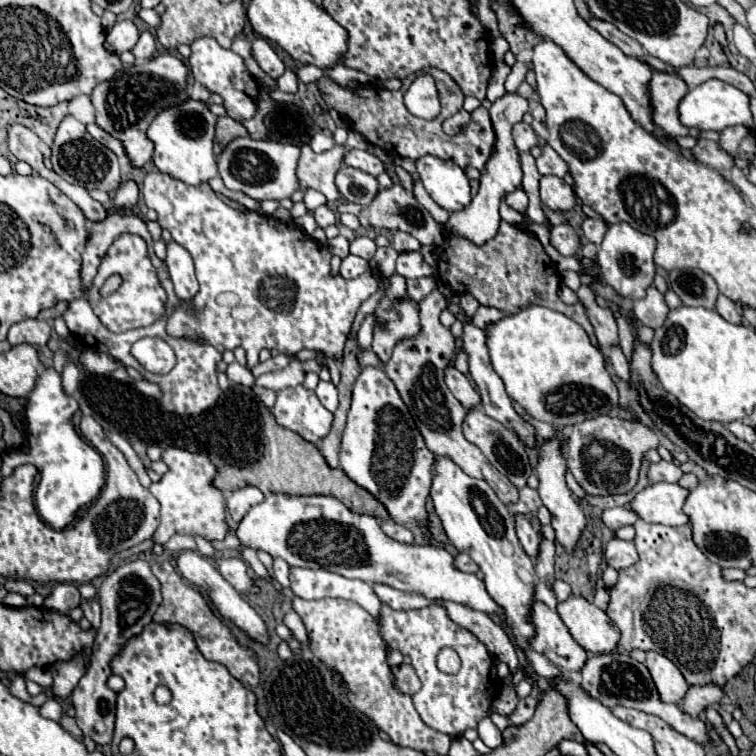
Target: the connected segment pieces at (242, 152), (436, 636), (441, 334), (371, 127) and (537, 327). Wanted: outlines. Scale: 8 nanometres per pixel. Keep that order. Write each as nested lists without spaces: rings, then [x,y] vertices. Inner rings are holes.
[[[235,138],[225,146],[219,156],[219,174],[227,188],[241,190],[255,200],[283,200],[299,188],[297,162],[301,150],[295,144],[283,142],[263,142],[247,138]]]
[[[383,604],[383,616],[379,620],[379,626],[391,650],[401,650],[411,656],[411,664],[417,670],[417,676],[421,678],[423,686],[417,694],[413,694],[413,704],[421,720],[427,726],[453,738],[461,736],[467,728],[477,728],[477,722],[485,718],[491,710],[489,684],[491,678],[497,678],[497,664],[487,652],[487,648],[483,648],[483,644],[479,644],[479,640],[475,640],[471,632],[447,620],[447,612],[443,612],[443,608],[439,606],[421,608],[415,612],[391,612],[391,608]],[[445,646],[453,648],[461,658],[461,670],[455,676],[447,676],[435,666],[435,658]]]
[[[433,290],[425,300],[419,302],[419,306],[421,306],[421,326],[423,328],[413,340],[399,342],[393,348],[393,354],[387,364],[383,364],[379,358],[373,358],[375,362],[359,362],[359,364],[361,366],[371,364],[375,368],[381,368],[393,380],[399,396],[407,404],[419,432],[423,434],[427,448],[433,454],[453,460],[471,478],[485,480],[495,490],[495,494],[499,496],[499,500],[503,504],[513,504],[519,500],[519,490],[507,480],[507,476],[503,476],[499,470],[493,468],[493,464],[485,458],[485,454],[477,446],[473,446],[469,440],[465,440],[461,424],[463,424],[463,416],[467,414],[467,410],[461,406],[459,400],[455,400],[455,396],[449,392],[449,388],[443,380],[443,370],[453,362],[453,356],[457,352],[457,344],[455,344],[451,330],[439,322],[439,314],[447,306],[445,298],[439,290]]]
[[[429,68],[427,72],[435,80],[435,86],[439,92],[439,102],[441,102],[441,114],[435,120],[417,118],[417,116],[409,114],[409,110],[405,108],[403,92],[409,86],[409,80],[403,80],[401,90],[391,92],[385,88],[371,88],[371,86],[361,86],[361,88],[339,86],[329,76],[323,76],[317,80],[317,88],[319,88],[319,94],[325,100],[327,108],[339,112],[339,116],[345,118],[345,122],[351,128],[355,128],[355,132],[359,132],[369,144],[379,146],[379,148],[387,150],[389,154],[411,158],[411,160],[417,160],[425,154],[431,154],[431,156],[443,158],[443,160],[451,160],[457,166],[461,166],[463,170],[467,170],[467,168],[481,170],[483,164],[487,162],[487,156],[491,154],[491,144],[495,144],[495,134],[491,128],[489,112],[483,106],[479,106],[471,114],[471,122],[467,126],[467,132],[455,134],[455,136],[445,134],[441,130],[441,122],[447,116],[453,116],[457,112],[457,108],[463,106],[465,96],[459,92],[459,86],[451,80],[451,76],[447,76],[445,72],[439,72],[435,68]]]
[[[539,304],[521,306],[519,312],[509,314],[495,324],[491,322],[483,330],[487,336],[485,346],[489,350],[491,366],[505,382],[507,396],[519,402],[531,418],[549,422],[555,428],[565,428],[565,426],[579,424],[587,418],[609,414],[613,408],[617,408],[619,392],[611,380],[611,374],[605,368],[603,354],[591,344],[587,332],[565,314]]]

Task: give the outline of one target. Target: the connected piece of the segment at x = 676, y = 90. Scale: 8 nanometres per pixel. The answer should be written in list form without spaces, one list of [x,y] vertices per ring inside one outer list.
[[[653,72],[649,80],[649,102],[651,102],[651,118],[655,128],[673,134],[673,136],[687,136],[689,128],[679,124],[679,114],[675,108],[679,100],[687,94],[687,84],[679,80],[675,74]]]

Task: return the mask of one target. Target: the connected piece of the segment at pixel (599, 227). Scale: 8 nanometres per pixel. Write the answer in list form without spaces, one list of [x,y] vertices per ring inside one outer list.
[[[585,218],[581,230],[583,230],[583,238],[585,240],[589,240],[589,242],[599,246],[601,240],[603,240],[603,234],[607,230],[607,224],[601,218]]]

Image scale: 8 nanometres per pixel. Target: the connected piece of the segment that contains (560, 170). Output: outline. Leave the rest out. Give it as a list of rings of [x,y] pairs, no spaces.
[[[545,146],[543,154],[537,158],[537,170],[539,174],[553,174],[563,178],[569,172],[569,166],[551,146]]]

